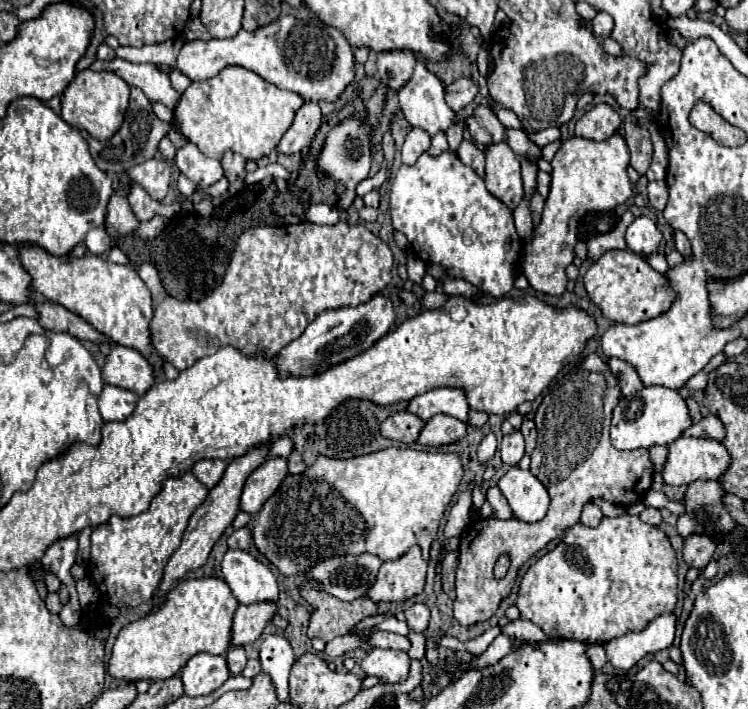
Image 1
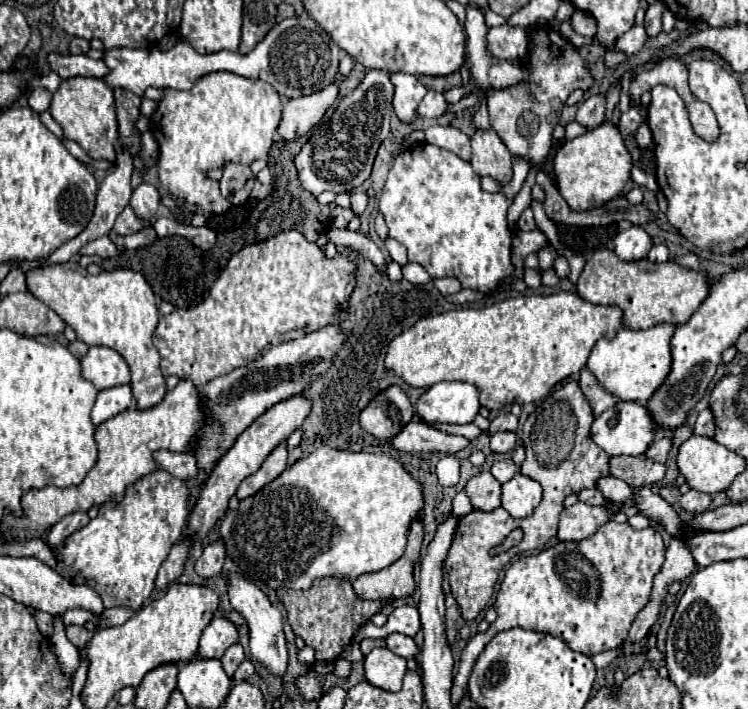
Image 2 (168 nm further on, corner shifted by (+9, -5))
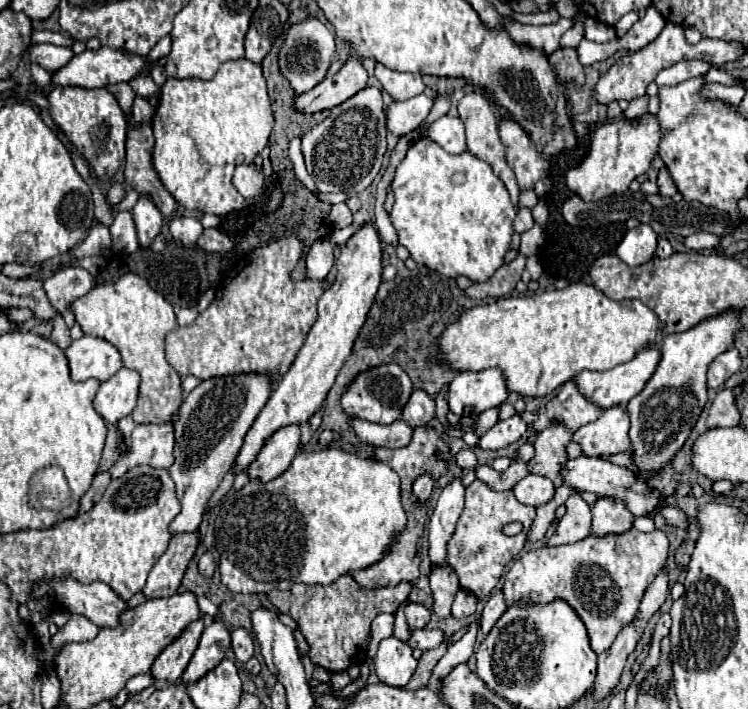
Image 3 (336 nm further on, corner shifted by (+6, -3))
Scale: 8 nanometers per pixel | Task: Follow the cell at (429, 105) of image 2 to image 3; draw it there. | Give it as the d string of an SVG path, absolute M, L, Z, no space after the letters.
M420 93L406 101L396 101L386 107L386 125L390 133L402 137L414 131L430 113L434 105L434 97L430 93Z

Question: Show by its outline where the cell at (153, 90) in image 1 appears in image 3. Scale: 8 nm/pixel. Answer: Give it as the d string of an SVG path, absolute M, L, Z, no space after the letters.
M32 45L30 49L30 61L38 63L40 67L44 67L50 73L60 71L62 67L68 65L68 61L74 57L74 51L68 47L56 47L56 45Z

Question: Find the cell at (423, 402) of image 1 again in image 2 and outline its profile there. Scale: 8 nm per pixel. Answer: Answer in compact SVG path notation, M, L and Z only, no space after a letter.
M435 383L417 401L417 415L427 423L471 423L479 409L479 389L471 383Z

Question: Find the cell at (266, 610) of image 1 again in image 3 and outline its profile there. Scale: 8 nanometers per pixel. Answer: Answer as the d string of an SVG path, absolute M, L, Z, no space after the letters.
M212 621L202 637L200 637L200 645L196 649L196 653L192 655L186 671L184 671L184 683L190 683L190 681L198 681L198 677L206 675L210 669L214 669L224 657L226 657L226 651L230 649L230 629L220 621Z

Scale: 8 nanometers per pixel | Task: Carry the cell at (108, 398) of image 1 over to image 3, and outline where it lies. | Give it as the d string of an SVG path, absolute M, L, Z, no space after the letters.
M122 367L114 377L100 385L94 397L94 409L106 425L116 425L122 417L132 413L138 397L138 383L138 373Z

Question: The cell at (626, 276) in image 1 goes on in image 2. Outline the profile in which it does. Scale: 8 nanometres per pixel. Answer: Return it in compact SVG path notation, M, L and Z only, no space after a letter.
M599 249L595 251L577 281L577 293L595 305L617 305L623 309L625 327L631 329L649 329L659 323L683 325L699 309L711 291L713 279L705 271L693 271L681 267L675 261L651 263L649 259L641 261L621 261L613 251Z

